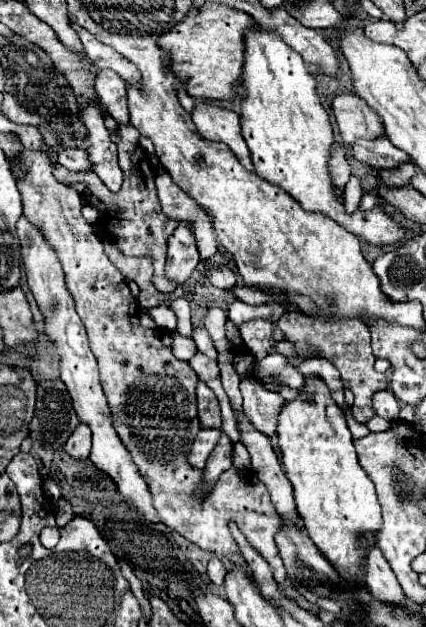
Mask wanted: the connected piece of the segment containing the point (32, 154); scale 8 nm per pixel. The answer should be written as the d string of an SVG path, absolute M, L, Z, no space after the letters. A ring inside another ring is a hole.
M22 147L16 157L18 167L20 163L26 167L26 173L16 177L24 215L34 221L34 225L42 225L46 239L62 261L66 287L76 301L76 311L86 327L90 349L98 359L100 383L112 411L114 429L138 465L140 475L146 479L160 519L198 547L222 553L228 559L234 557L234 561L238 561L238 565L242 565L250 575L250 569L240 557L240 549L228 531L228 523L236 521L252 547L274 569L274 579L282 585L282 591L304 605L304 609L318 611L298 591L286 585L286 569L274 541L282 529L282 519L278 517L266 487L258 477L254 477L252 469L240 471L231 467L220 475L206 501L192 499L194 485L202 479L200 471L188 463L190 445L200 431L194 393L198 383L196 373L188 361L180 361L172 353L174 337L168 331L144 329L140 325L138 301L132 297L124 275L106 257L102 241L96 237L92 225L82 219L80 193L54 179L48 153L42 149ZM146 375L168 375L168 387L146 387Z

